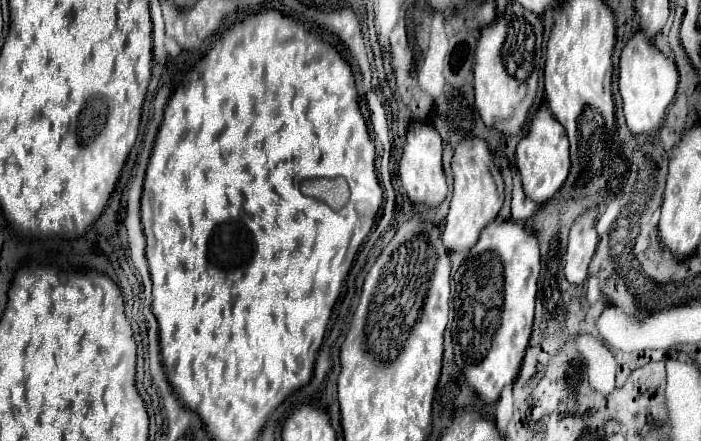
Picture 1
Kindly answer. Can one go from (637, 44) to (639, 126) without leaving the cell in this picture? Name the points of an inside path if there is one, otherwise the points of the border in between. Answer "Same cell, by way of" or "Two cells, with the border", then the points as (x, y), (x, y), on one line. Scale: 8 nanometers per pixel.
Same cell, by way of (637, 115)

